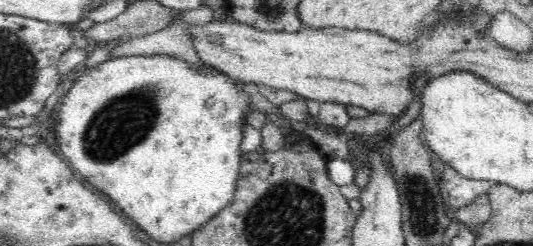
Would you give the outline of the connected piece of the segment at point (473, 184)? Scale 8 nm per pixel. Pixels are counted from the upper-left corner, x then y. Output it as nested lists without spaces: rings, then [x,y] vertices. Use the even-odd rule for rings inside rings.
[[[450,165],[445,166],[440,182],[442,196],[447,200],[452,211],[470,204],[480,194],[488,194],[493,186],[494,184],[490,181],[465,178],[452,169]]]

